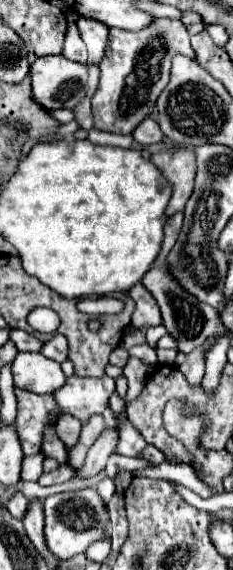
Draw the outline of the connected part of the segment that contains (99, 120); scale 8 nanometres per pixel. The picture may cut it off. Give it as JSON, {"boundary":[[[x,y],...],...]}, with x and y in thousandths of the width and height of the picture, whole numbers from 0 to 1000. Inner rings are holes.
{"boundary":[[[661,33],[644,47],[575,58],[498,47],[472,51],[455,100],[429,111],[429,149],[395,174],[403,223],[524,237],[567,233],[575,223],[661,195],[678,167],[730,142],[738,100],[764,93],[833,96],[798,47],[781,47],[764,33]]]}

